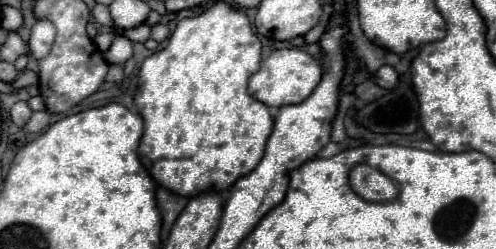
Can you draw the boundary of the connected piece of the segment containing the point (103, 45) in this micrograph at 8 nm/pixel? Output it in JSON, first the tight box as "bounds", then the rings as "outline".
{"bounds":[94,28,122,52],"outline":[[[114,28],[114,30],[112,30],[112,32],[108,32],[108,34],[98,34],[98,36],[94,38],[94,42],[96,42],[96,46],[104,52],[104,50],[108,50],[108,48],[110,48],[112,40],[116,38],[116,34],[122,34],[122,30],[120,30],[120,28]]]}

